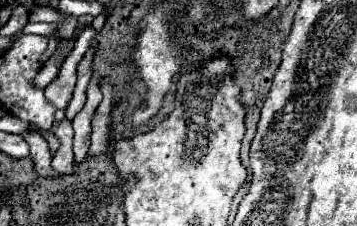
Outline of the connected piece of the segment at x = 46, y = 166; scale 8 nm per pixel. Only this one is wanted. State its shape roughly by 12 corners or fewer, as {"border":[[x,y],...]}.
{"border":[[35,131],[23,135],[31,147],[35,171],[41,177],[57,175],[51,169],[49,143]]}

